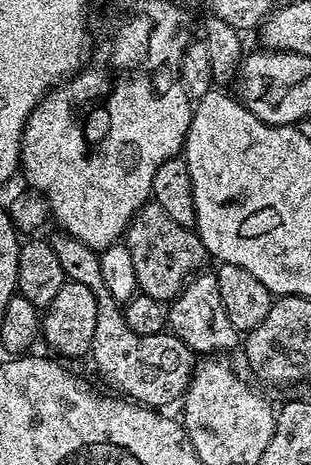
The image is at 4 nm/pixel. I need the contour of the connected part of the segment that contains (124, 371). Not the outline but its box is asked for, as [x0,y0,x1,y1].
[49,231,196,407]

